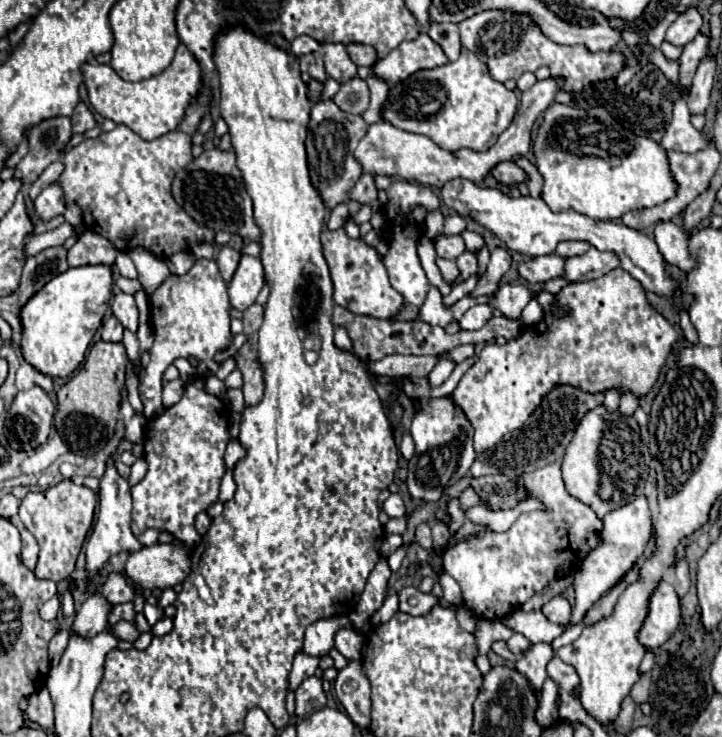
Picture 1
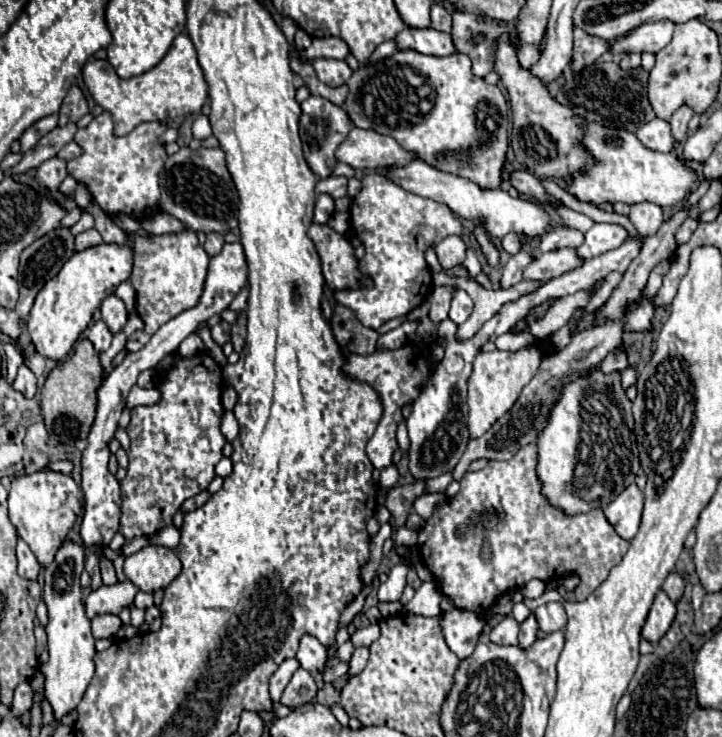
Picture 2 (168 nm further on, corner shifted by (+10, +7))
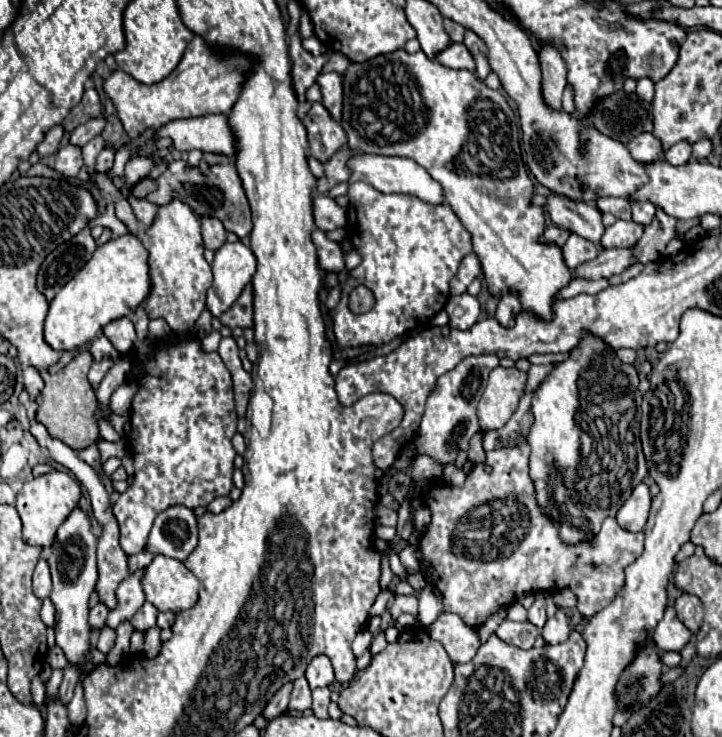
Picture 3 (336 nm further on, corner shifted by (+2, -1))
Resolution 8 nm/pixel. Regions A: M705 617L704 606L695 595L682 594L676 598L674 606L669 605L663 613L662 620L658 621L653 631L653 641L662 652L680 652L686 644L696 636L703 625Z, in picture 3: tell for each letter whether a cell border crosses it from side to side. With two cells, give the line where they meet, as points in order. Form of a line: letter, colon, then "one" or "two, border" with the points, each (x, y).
A: two, border (674, 605), (677, 618), (693, 635)

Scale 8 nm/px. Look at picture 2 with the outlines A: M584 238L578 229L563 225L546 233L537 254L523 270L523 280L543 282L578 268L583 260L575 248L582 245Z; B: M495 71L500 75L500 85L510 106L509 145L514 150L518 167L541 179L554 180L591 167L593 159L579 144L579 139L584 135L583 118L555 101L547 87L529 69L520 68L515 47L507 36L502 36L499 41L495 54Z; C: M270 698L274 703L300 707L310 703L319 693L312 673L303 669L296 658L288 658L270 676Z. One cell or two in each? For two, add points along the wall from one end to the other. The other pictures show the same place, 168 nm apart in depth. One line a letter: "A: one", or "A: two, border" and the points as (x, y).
A: two, border (574, 248), (563, 247), (538, 251)
B: one
C: two, border (300, 667), (291, 675), (283, 689), (280, 701)

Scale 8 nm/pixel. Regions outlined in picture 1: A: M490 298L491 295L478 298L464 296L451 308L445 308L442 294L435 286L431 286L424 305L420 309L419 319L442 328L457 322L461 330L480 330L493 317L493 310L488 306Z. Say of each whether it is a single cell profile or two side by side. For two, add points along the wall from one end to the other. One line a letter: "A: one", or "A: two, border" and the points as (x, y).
A: two, border (487, 303), (477, 302), (473, 304), (456, 321)

